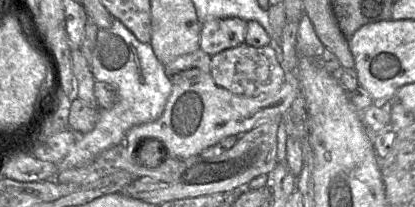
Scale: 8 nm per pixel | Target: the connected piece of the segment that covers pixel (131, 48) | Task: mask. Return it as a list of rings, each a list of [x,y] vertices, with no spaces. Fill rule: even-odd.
[[[114,19],[110,28],[98,30],[90,69],[96,81],[108,82],[117,89],[118,102],[111,109],[99,107],[99,119],[95,127],[86,134],[76,135],[72,149],[56,164],[58,173],[92,163],[105,150],[121,144],[132,127],[157,120],[171,93],[172,83],[151,45],[140,42],[117,19]]]

